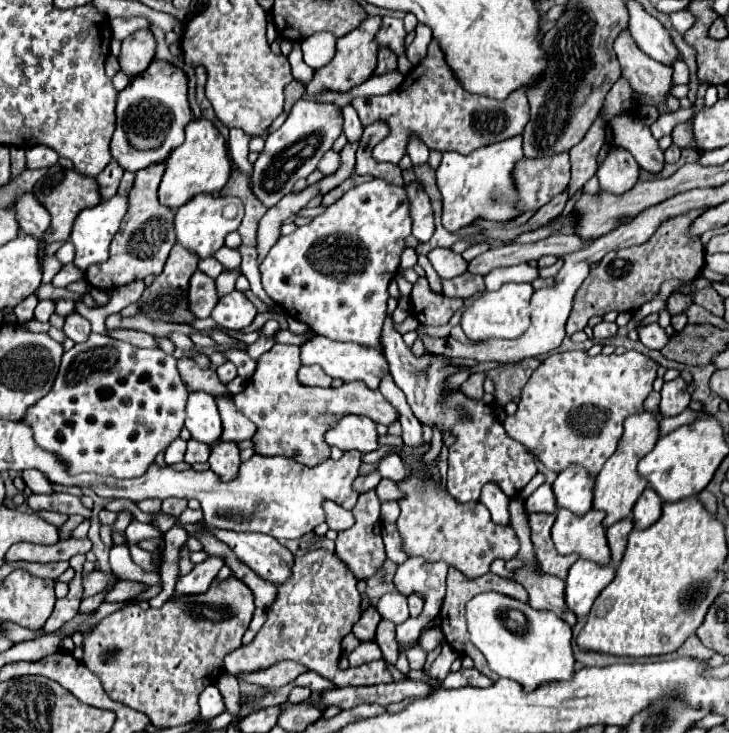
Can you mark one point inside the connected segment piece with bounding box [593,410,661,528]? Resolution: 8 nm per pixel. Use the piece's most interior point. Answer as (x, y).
(618, 486)

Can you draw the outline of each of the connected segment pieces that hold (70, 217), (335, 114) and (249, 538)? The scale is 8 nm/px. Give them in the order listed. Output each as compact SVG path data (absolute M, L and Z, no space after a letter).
M53 166L49 168L47 176L43 176L35 188L33 188L33 196L47 208L47 212L51 214L51 228L47 230L45 234L45 242L51 244L55 240L59 242L65 242L71 234L71 226L77 218L77 214L85 208L91 208L95 204L101 202L101 194L99 194L99 184L95 178L89 178L89 176L83 176L79 172L75 172L73 168L69 170L61 170L59 166Z
M297 100L283 126L265 138L265 148L253 164L251 192L267 208L275 206L285 194L293 190L293 184L299 178L307 178L313 170L317 170L319 160L327 150L331 150L333 142L341 134L341 124L343 118L339 106L319 104L315 100Z
M209 528L211 536L227 544L253 572L273 584L283 584L291 574L293 554L275 538L255 532L231 532Z

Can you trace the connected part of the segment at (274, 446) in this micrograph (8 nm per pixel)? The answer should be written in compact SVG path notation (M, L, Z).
M275 344L271 352L257 360L257 370L247 380L245 390L233 396L237 408L257 424L257 432L252 438L256 454L285 456L311 468L329 458L331 448L325 442L325 432L331 430L341 416L361 414L385 426L399 418L399 412L383 398L383 394L379 390L369 390L363 382L349 382L339 388L311 388L299 384L299 366L299 346Z

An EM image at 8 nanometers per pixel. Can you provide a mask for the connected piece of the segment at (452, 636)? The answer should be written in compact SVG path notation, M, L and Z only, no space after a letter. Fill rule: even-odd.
M451 566L451 568L449 568L449 574L447 574L447 596L445 596L443 606L441 606L441 630L443 630L443 634L445 634L447 644L449 644L449 646L451 646L455 652L459 652L459 654L465 654L465 656L473 658L475 668L477 668L481 674L489 676L491 680L497 680L499 676L497 676L495 672L491 672L491 670L489 670L489 666L487 666L487 662L485 662L483 654L481 654L479 650L475 650L473 642L467 638L467 622L465 622L465 614L463 614L465 604L467 604L467 602L469 602L469 600L471 600L475 594L489 592L489 590L495 590L495 592L499 592L499 594L507 594L509 598L515 598L515 600L527 602L527 592L525 592L525 588L523 588L519 582L505 580L505 578L495 576L495 574L485 574L485 576L481 576L481 578L467 580L467 578L465 578L465 576L463 576L459 570L455 570L455 568Z

